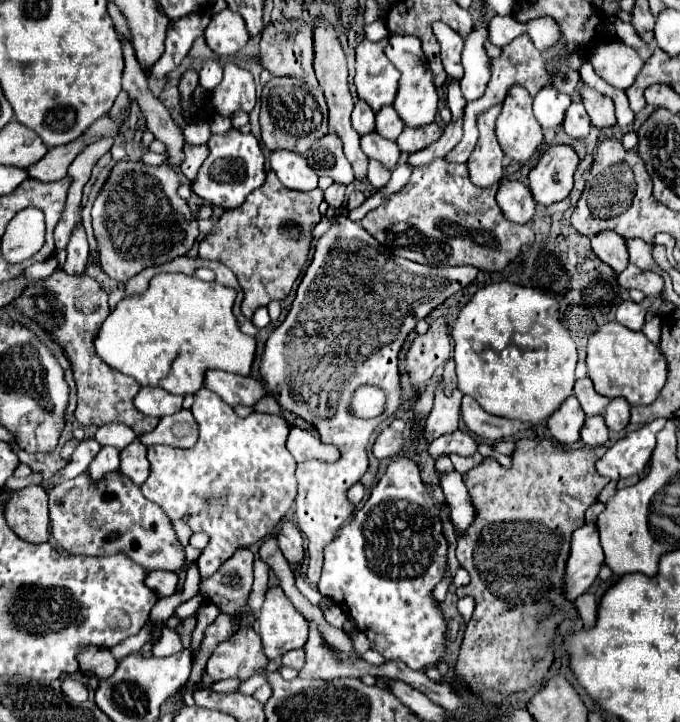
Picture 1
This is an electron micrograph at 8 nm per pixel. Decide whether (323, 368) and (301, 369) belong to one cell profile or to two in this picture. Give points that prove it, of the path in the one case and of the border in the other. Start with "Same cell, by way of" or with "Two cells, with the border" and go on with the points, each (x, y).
Same cell, by way of (303, 376)

